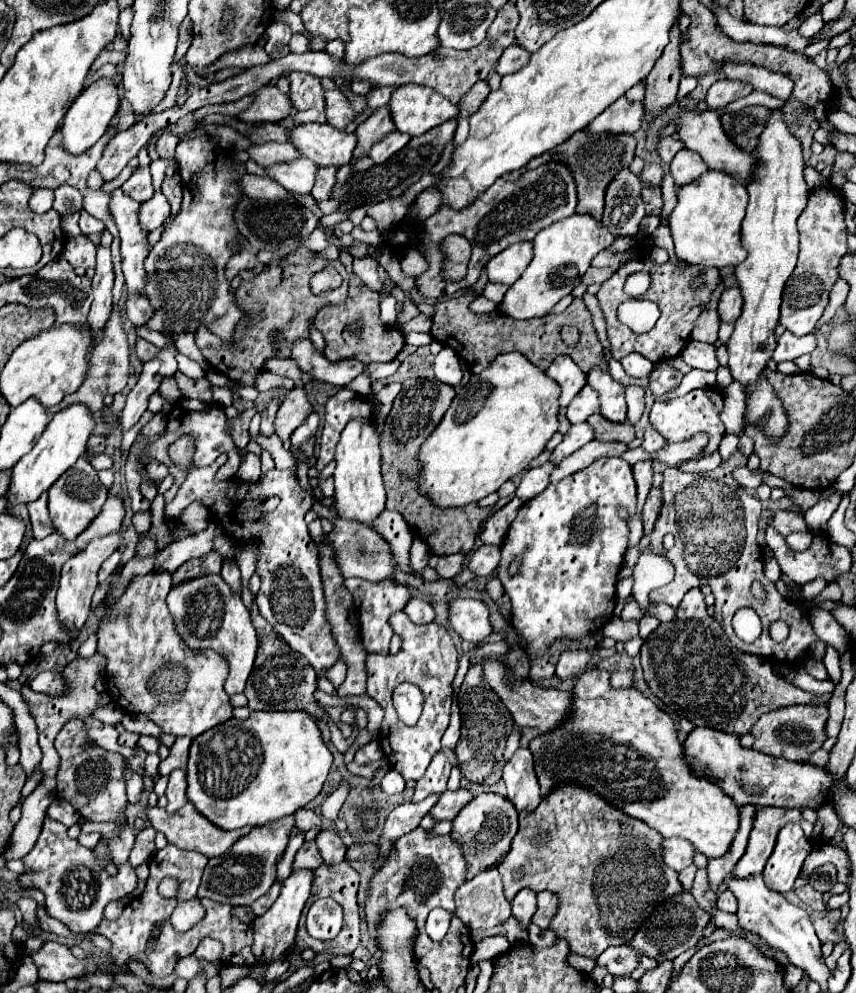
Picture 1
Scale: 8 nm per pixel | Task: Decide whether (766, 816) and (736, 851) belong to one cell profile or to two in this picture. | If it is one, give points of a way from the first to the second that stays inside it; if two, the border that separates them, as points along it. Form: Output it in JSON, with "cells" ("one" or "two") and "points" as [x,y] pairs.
{"cells":"two","points":[[732,873],[735,865],[745,854],[749,833],[752,831],[753,817],[756,815],[756,807]]}

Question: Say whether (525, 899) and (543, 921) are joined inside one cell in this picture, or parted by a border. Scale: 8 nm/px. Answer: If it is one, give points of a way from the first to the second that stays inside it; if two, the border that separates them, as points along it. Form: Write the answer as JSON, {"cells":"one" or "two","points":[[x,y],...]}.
{"cells":"two","points":[[532,922],[533,915],[537,910],[537,891]]}

